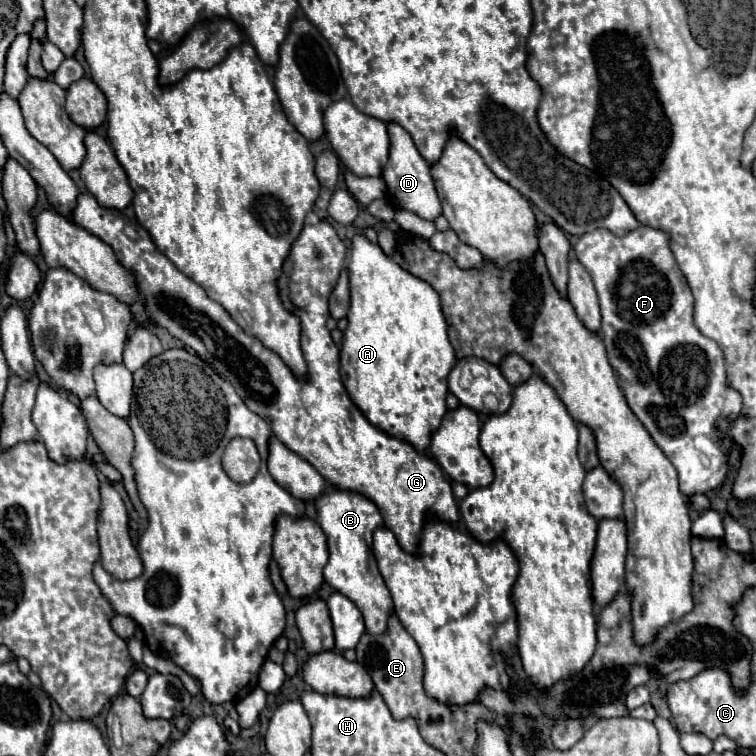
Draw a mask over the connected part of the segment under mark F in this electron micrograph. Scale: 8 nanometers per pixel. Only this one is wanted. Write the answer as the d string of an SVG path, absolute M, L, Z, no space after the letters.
M640 226L626 236L614 236L606 228L598 228L580 236L574 252L578 262L588 270L598 292L604 346L610 366L618 376L618 386L630 410L678 470L680 492L692 496L718 488L728 474L726 450L730 450L730 444L720 436L720 432L716 432L714 422L722 416L736 418L742 408L742 400L740 394L726 384L726 368L720 346L700 334L692 322L694 298L668 248L668 234L650 226Z

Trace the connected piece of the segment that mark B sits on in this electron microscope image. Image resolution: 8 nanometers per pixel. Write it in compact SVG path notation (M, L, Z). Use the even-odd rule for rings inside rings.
M332 488L320 498L316 498L316 510L318 510L318 524L326 532L328 550L330 550L328 564L324 566L324 580L358 606L358 610L364 616L368 634L372 636L386 634L388 620L390 614L394 612L394 606L392 606L390 590L386 588L378 572L374 550L372 550L372 532L384 526L378 508L360 494Z

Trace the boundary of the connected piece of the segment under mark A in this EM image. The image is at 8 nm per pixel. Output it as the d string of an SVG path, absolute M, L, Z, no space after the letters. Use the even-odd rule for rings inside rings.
M364 236L352 238L348 274L348 326L340 346L340 374L344 388L372 426L398 440L406 438L406 442L412 444L418 452L426 452L432 440L432 432L440 426L440 420L446 414L448 374L456 364L454 350L446 334L448 324L440 308L440 298L428 282L412 276L410 272L404 272L380 250L380 246L368 242Z

